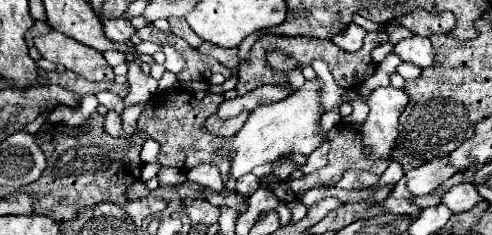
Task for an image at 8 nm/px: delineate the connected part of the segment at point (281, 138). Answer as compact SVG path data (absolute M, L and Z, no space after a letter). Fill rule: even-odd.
M305 81L303 89L297 93L291 93L283 101L277 103L267 103L257 107L245 125L233 135L233 141L229 141L225 147L217 149L215 157L227 159L229 161L229 173L233 179L239 179L257 165L273 163L283 159L289 153L301 153L309 155L317 145L325 139L325 133L319 127L319 117L321 117L321 105L319 105L319 87L321 81Z

